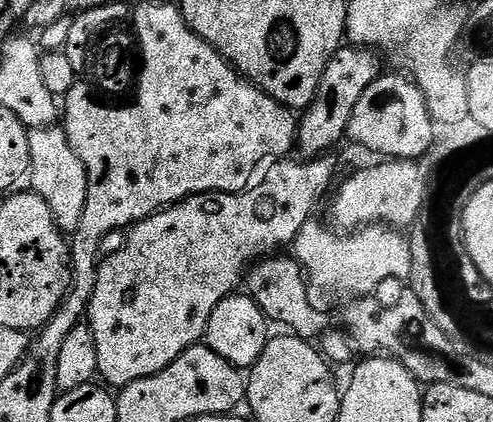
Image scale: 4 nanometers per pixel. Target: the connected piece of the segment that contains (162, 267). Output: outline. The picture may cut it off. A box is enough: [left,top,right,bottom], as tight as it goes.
[85,157,336,388]

